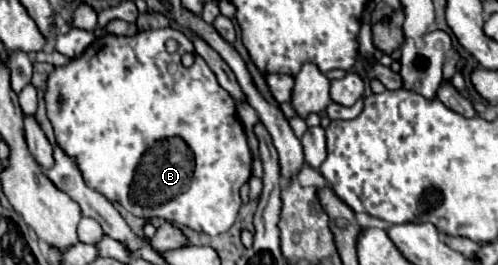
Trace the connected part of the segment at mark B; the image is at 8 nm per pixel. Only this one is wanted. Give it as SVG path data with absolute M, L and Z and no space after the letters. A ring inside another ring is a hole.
M159 28L129 38L113 34L97 38L79 58L49 74L45 104L59 146L77 158L85 182L111 202L119 202L135 216L157 216L209 236L223 234L233 226L243 204L239 188L251 176L251 150L233 98L221 90L215 74L181 30ZM169 38L179 42L177 54L165 50ZM185 52L195 56L191 68L181 64Z

